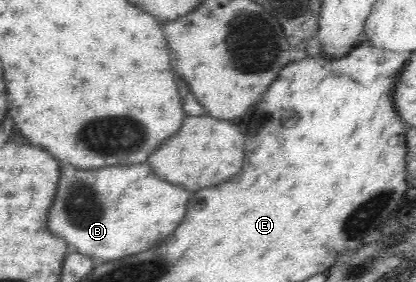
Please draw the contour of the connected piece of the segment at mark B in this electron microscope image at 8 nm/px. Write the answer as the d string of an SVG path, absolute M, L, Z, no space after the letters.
M60 163L58 165L58 183L54 201L48 211L48 229L64 239L68 245L72 245L78 253L98 257L104 261L118 259L124 255L136 255L152 247L158 239L164 239L170 235L180 219L186 213L186 205L190 199L190 193L182 187L170 185L162 179L158 179L148 163L128 163L128 165L106 165L100 169L84 169L76 167L72 163Z

